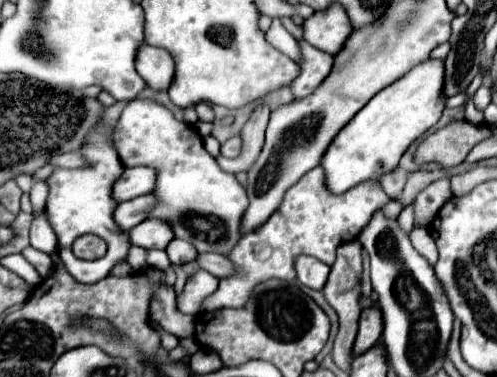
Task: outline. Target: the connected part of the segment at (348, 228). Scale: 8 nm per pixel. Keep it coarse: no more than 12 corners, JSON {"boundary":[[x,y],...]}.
{"boundary":[[323,167],[287,189],[279,209],[243,235],[201,311],[241,309],[295,259],[333,265],[389,201],[373,179],[341,195]]}

